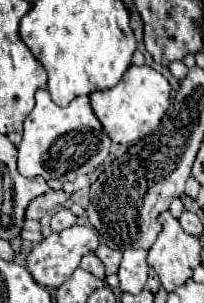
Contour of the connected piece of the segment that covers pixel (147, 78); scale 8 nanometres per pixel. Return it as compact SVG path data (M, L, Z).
M131 65L115 87L91 93L91 107L99 121L103 123L111 141L130 146L135 144L137 139L143 139L145 135L151 134L153 129L159 127L163 115L171 105L169 95L171 85L159 71L151 69L149 65L141 67Z

